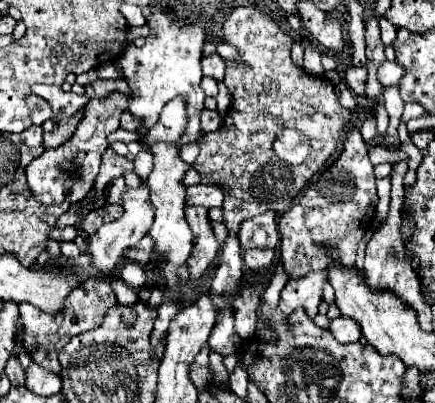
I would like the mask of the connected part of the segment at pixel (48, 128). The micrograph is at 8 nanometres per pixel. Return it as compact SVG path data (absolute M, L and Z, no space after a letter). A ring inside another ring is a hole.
M85 109L79 111L79 113L73 113L71 117L63 119L61 123L55 123L55 121L47 121L43 123L43 145L47 149L55 149L59 145L63 145L65 141L69 141L69 137L75 133L75 129L79 127L81 119L85 115Z

